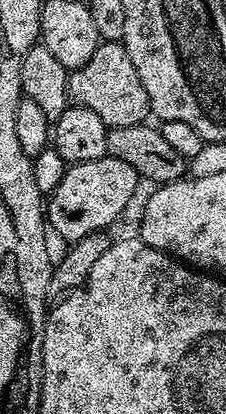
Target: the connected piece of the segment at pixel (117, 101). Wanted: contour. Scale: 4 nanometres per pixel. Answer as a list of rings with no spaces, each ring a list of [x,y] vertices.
[[[102,41],[83,67],[70,72],[69,100],[72,104],[87,107],[87,111],[95,111],[110,129],[140,125],[150,116],[147,90],[135,72],[131,55],[127,55],[124,44],[119,41]]]

